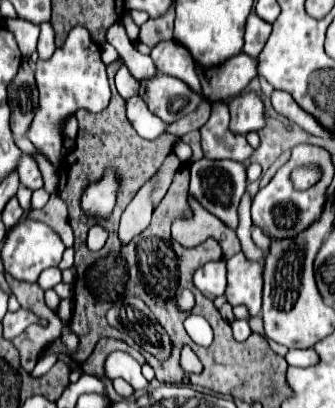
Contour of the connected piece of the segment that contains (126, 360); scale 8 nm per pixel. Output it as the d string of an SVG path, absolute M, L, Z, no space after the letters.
M112 351L106 357L104 377L110 381L122 377L124 381L128 381L134 387L134 391L142 391L148 387L148 381L140 373L140 363L126 351Z

